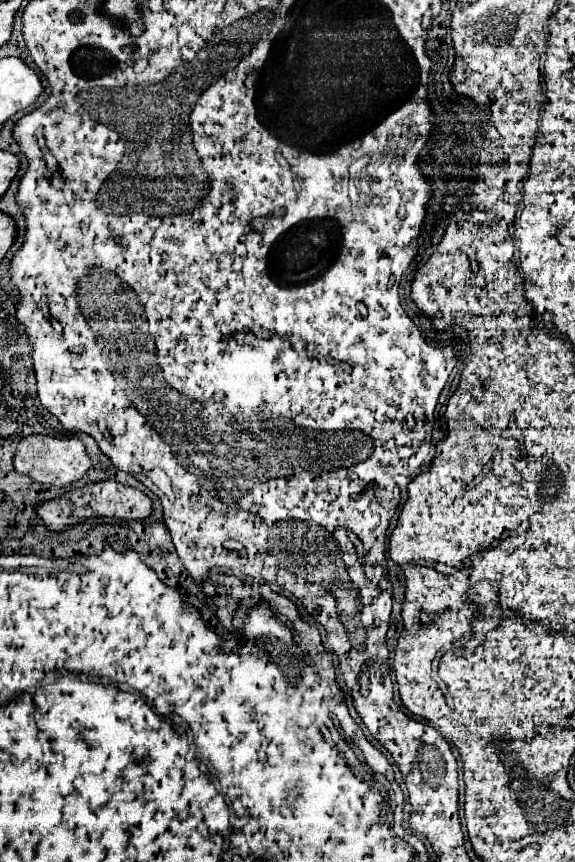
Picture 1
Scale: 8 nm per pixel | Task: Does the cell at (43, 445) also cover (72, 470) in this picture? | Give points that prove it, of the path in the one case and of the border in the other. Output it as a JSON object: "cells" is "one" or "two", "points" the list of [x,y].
{"cells":"one","points":[[53,465]]}

